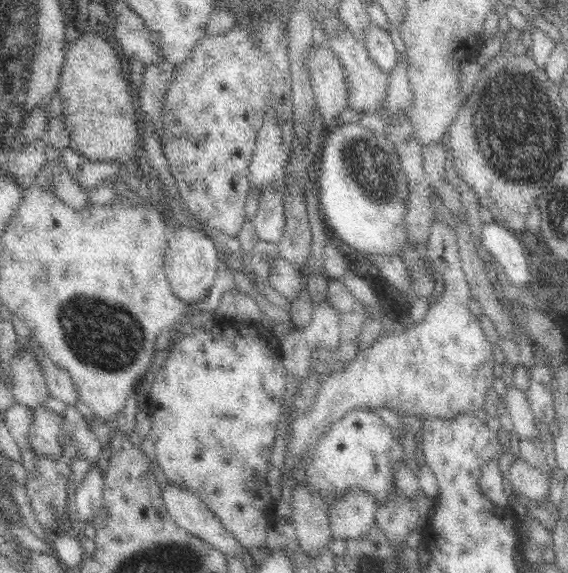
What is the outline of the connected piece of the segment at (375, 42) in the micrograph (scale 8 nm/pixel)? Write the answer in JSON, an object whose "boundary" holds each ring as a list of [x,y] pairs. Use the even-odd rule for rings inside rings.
{"boundary":[[[370,20],[369,27],[363,33],[363,44],[371,60],[381,68],[382,72],[390,72],[395,68],[397,50],[387,30]]]}

